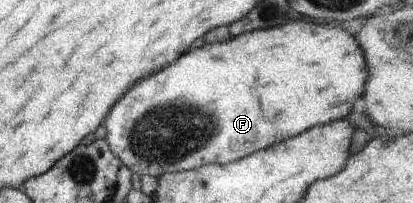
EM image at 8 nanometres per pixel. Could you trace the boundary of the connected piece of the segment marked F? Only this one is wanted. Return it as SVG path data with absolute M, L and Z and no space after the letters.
M296 20L272 30L246 32L228 42L192 48L174 64L136 82L112 106L103 124L105 141L132 173L160 178L204 165L225 165L278 144L282 138L298 136L312 126L346 118L352 104L362 98L369 77L364 52L352 38L354 35L344 28Z

